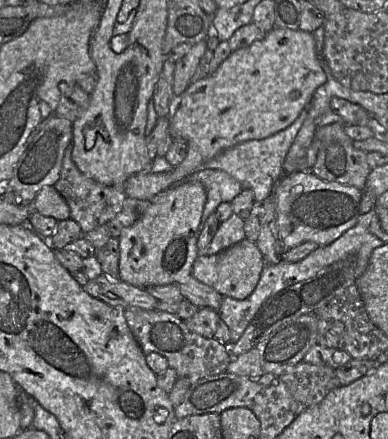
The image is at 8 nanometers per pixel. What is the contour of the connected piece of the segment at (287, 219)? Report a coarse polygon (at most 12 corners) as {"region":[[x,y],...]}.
{"region":[[311,171],[274,188],[284,251],[334,242],[362,193]]}

